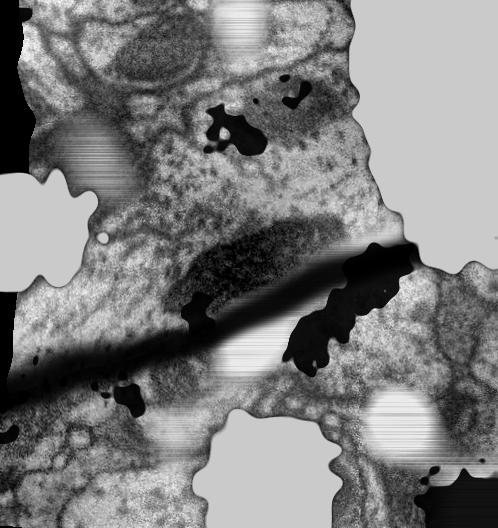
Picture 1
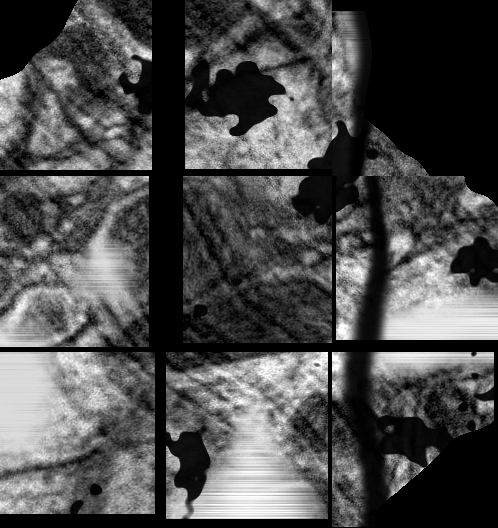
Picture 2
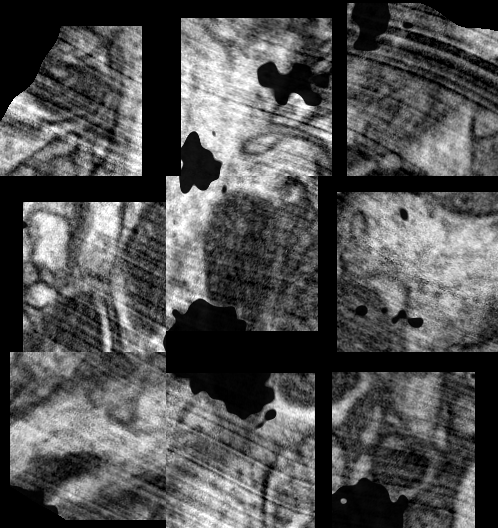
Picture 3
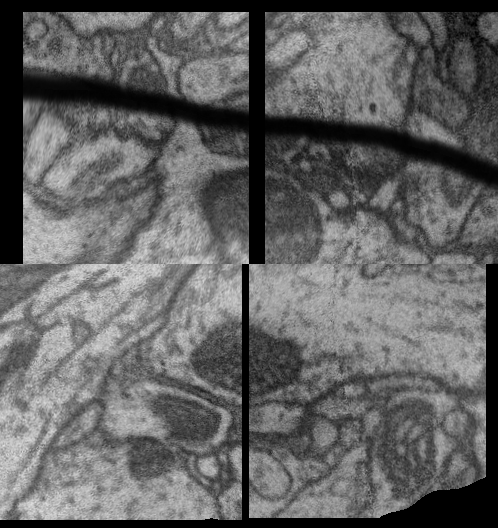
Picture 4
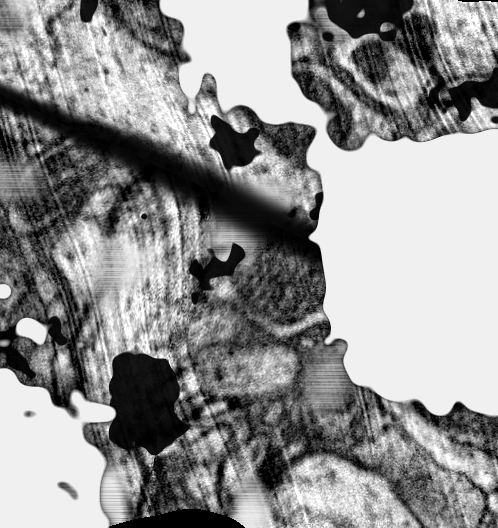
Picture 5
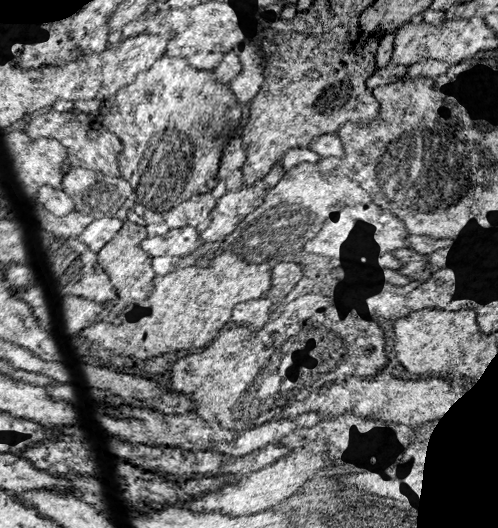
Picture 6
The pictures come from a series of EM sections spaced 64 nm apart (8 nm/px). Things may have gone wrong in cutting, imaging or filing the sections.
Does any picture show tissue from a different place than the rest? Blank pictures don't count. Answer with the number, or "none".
6

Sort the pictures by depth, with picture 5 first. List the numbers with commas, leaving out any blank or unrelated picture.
5, 4, 3, 2, 1

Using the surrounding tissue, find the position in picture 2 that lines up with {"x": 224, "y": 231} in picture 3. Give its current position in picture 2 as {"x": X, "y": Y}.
{"x": 312, "y": 328}

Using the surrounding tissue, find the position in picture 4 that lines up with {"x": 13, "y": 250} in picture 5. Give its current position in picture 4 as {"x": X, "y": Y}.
{"x": 488, "y": 131}

